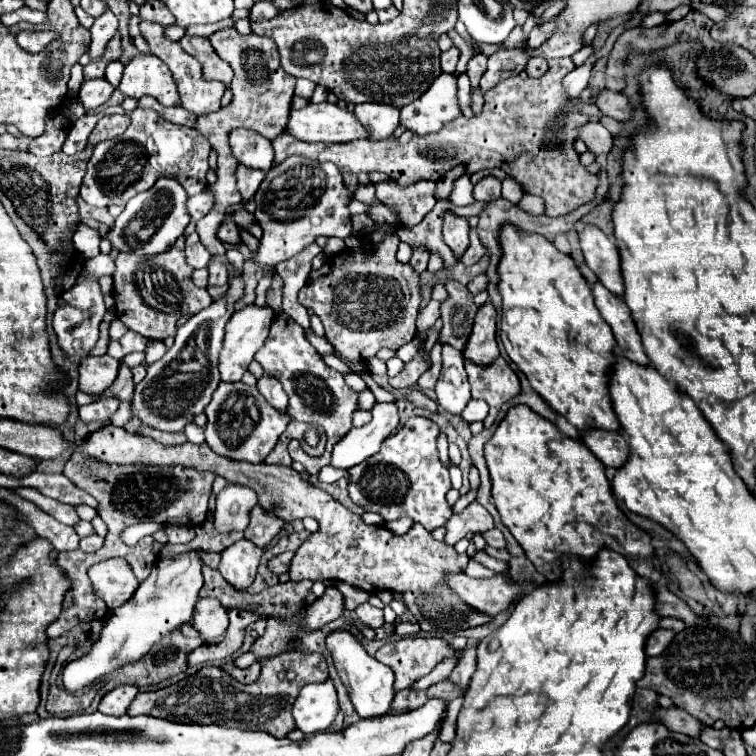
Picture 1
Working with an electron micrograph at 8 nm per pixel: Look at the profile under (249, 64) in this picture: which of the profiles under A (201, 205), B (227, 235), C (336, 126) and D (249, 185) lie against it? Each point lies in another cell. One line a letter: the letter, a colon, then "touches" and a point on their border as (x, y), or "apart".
A: touches (215, 205)
B: touches (217, 236)
C: touches (287, 120)
D: touches (236, 182)

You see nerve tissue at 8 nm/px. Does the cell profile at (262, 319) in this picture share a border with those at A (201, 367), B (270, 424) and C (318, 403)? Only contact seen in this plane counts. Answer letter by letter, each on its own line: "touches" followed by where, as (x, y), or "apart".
A: touches (221, 347)
B: touches (230, 382)
C: touches (266, 337)

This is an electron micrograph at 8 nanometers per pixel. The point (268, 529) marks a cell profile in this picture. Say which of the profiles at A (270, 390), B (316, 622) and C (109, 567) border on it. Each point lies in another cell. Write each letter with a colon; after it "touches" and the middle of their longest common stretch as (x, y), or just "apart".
A: apart
B: apart
C: apart

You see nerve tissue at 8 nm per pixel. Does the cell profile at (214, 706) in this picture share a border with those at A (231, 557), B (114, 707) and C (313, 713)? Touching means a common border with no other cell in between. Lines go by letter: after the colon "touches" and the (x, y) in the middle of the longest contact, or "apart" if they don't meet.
A: apart
B: touches (131, 702)
C: touches (297, 696)

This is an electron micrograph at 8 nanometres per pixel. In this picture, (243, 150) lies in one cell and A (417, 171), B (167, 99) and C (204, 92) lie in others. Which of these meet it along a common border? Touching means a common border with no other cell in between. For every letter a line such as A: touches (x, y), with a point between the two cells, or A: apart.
A: touches (273, 151)
B: apart
C: apart

